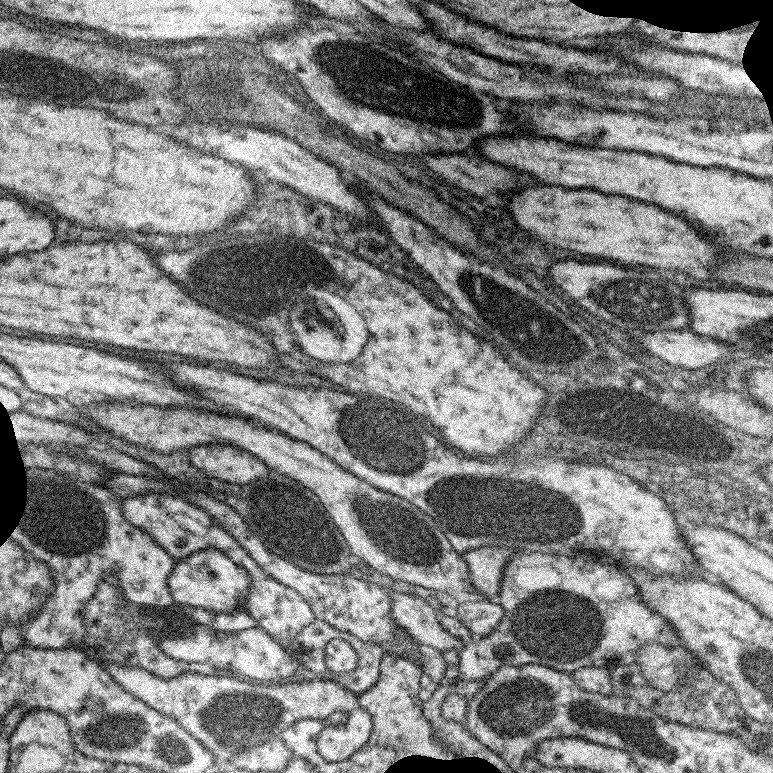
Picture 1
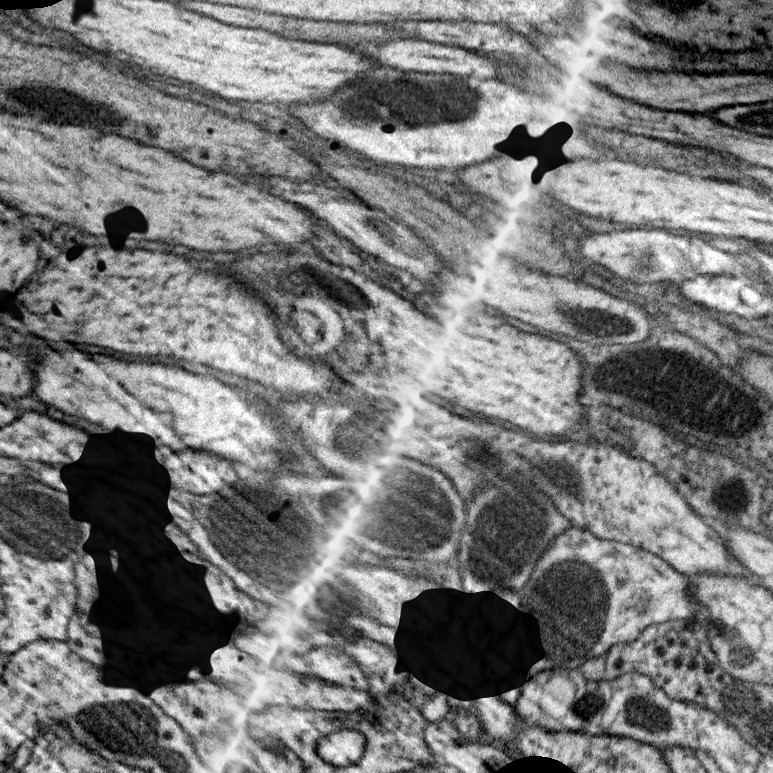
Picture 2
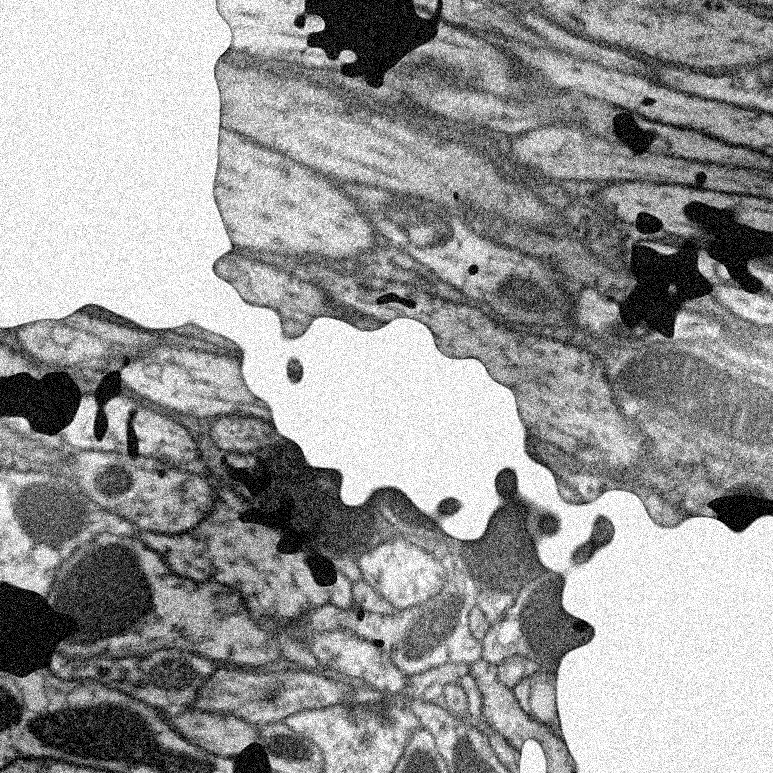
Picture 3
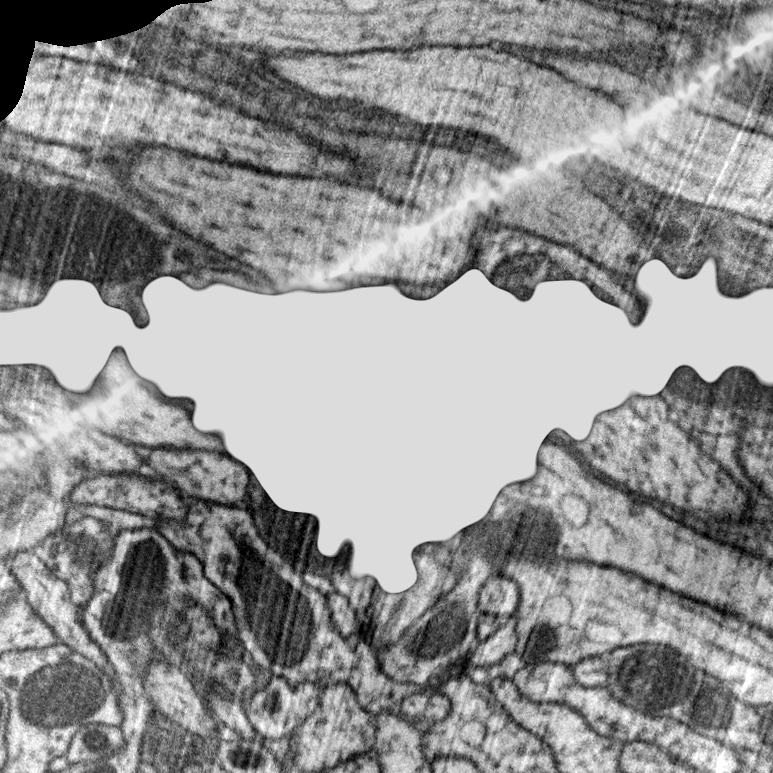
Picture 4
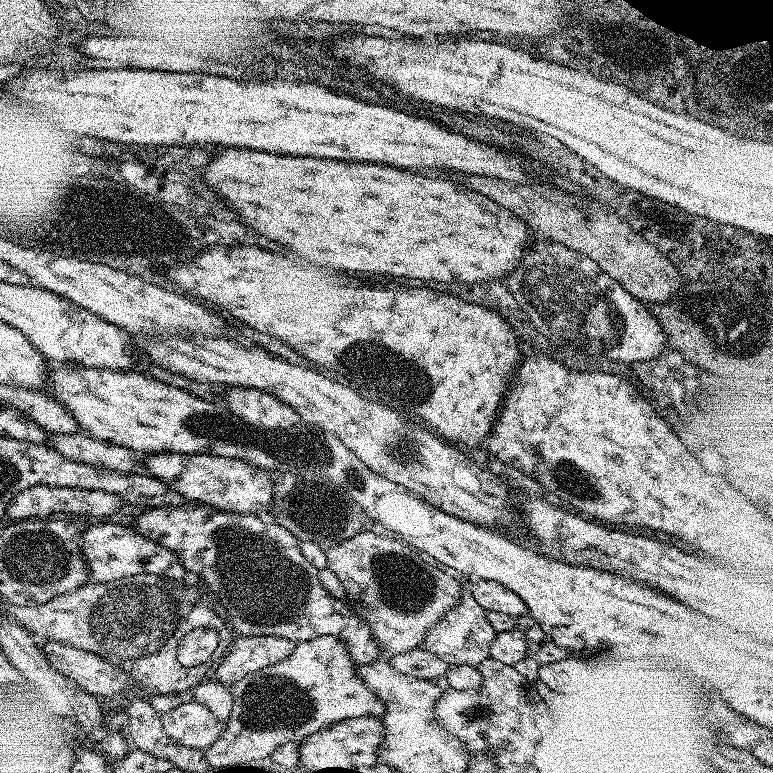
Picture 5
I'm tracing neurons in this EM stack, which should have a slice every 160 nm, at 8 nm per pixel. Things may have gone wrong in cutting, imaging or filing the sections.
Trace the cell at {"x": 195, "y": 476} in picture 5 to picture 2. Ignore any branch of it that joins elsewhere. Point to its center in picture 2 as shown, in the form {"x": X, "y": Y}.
{"x": 34, "y": 438}

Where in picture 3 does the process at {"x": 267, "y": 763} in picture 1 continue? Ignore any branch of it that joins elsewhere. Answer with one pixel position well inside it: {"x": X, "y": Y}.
{"x": 226, "y": 735}

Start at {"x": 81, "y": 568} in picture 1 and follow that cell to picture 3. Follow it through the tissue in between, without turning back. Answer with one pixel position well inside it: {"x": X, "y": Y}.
{"x": 35, "y": 523}

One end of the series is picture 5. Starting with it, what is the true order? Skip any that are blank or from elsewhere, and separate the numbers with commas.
5, 4, 3, 2, 1

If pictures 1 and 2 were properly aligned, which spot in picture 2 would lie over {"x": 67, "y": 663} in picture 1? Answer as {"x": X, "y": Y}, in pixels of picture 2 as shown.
{"x": 77, "y": 660}

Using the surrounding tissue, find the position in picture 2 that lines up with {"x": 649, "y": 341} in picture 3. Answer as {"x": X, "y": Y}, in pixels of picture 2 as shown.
{"x": 655, "y": 336}

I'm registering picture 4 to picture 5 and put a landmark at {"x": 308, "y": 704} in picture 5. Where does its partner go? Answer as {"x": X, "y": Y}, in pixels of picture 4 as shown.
{"x": 328, "y": 751}

